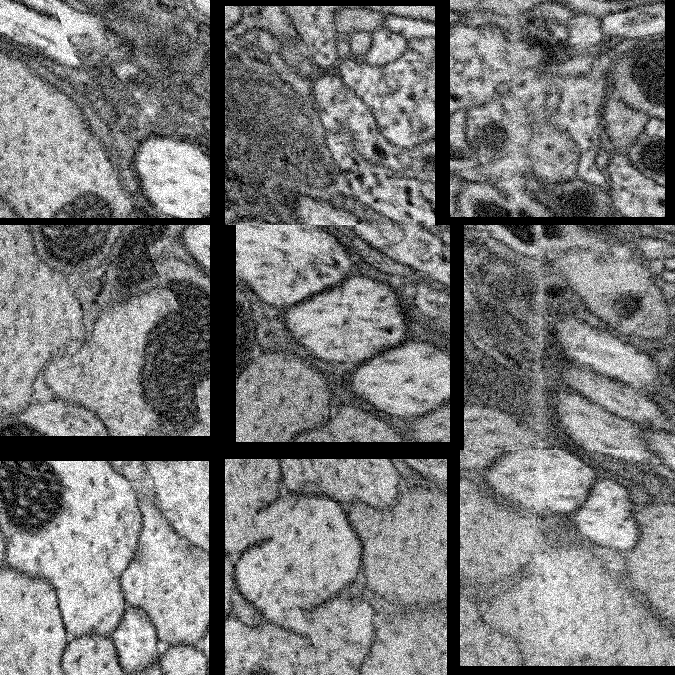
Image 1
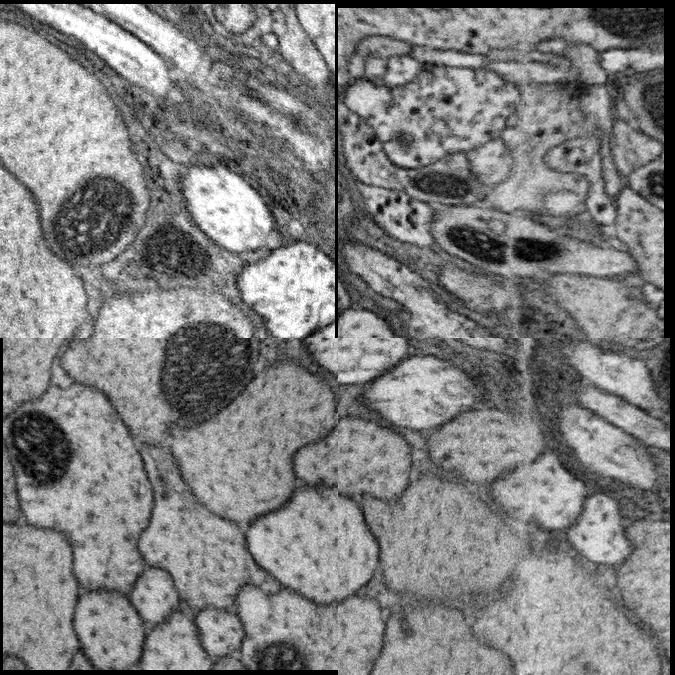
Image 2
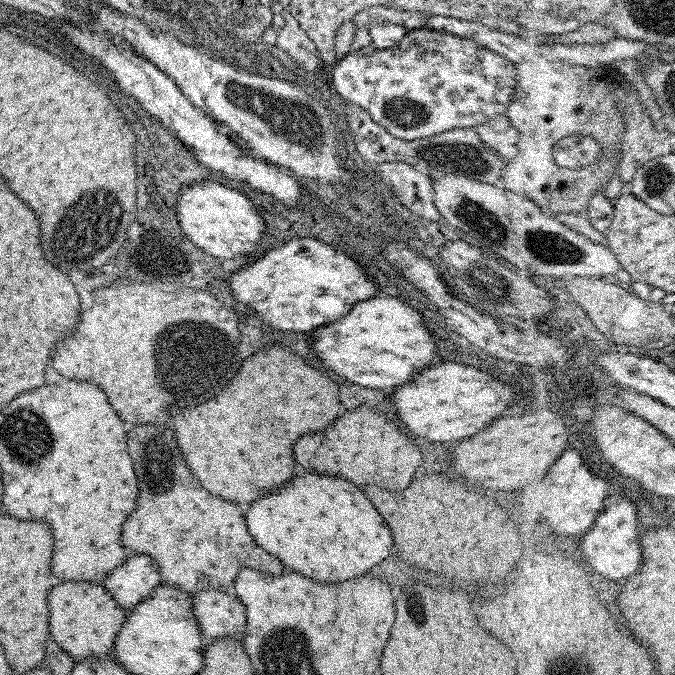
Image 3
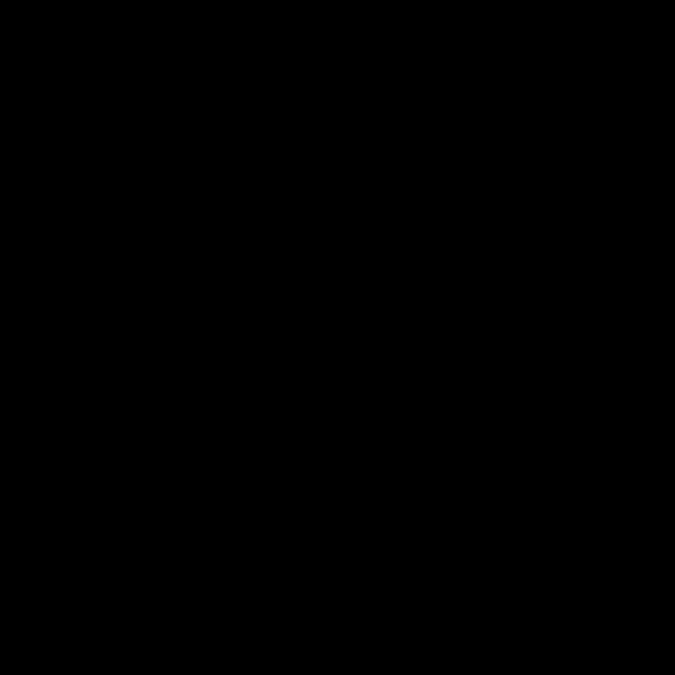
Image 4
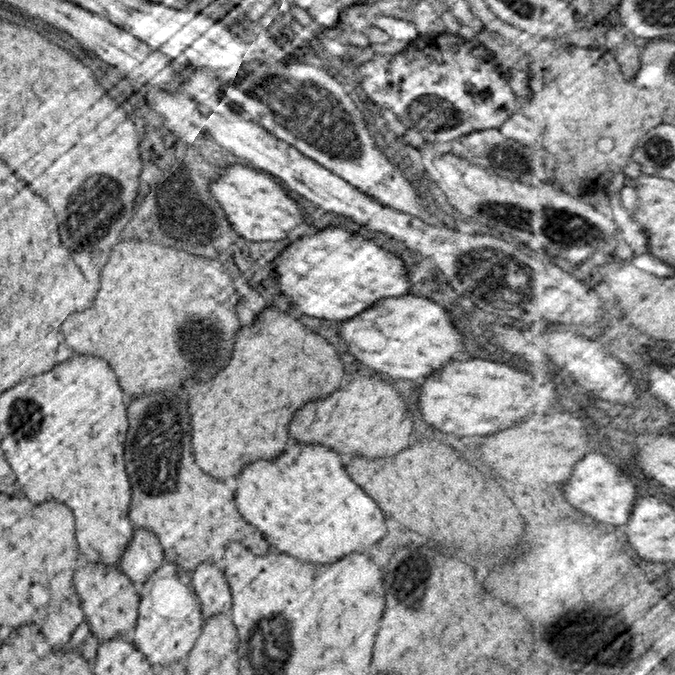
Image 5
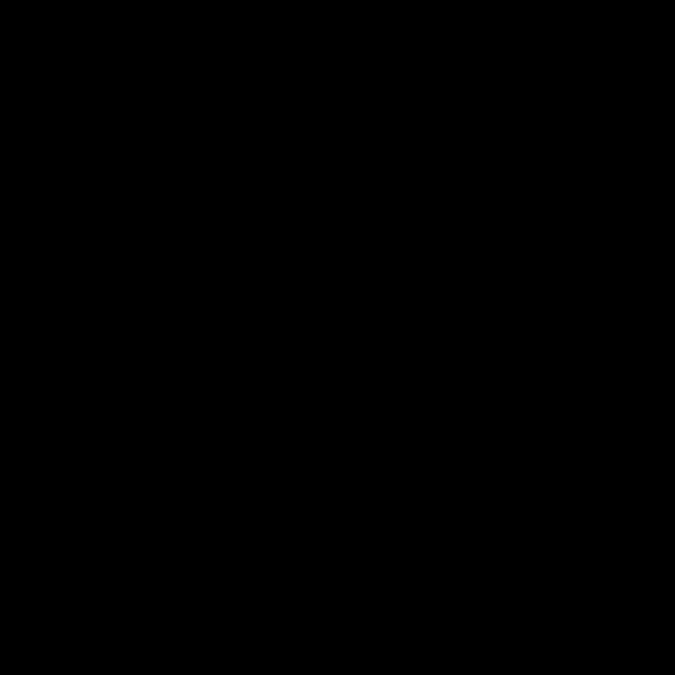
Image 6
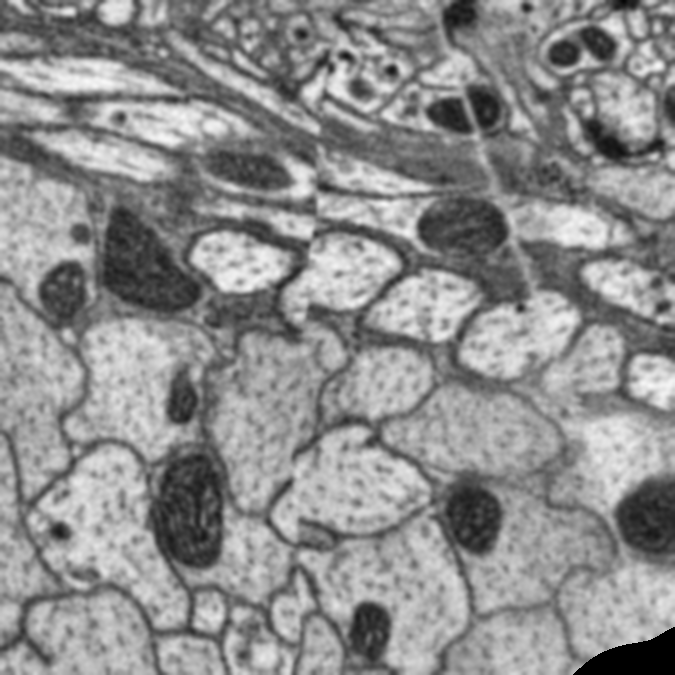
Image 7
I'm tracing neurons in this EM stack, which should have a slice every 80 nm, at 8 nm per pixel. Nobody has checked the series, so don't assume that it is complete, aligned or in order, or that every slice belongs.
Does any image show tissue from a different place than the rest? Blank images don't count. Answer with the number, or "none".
none

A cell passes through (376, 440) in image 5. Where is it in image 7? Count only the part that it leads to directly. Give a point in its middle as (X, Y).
(384, 382)

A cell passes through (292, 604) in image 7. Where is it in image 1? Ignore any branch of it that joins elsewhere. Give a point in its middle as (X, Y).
(185, 668)

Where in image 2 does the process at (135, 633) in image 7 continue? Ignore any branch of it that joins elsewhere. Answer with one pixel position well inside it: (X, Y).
(27, 601)

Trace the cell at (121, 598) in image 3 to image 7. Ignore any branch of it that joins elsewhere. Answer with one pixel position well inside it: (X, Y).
(209, 615)

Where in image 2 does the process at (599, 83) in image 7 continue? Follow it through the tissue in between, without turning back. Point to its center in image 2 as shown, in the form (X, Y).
(654, 237)

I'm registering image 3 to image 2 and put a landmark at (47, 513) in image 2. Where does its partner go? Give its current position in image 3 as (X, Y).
(30, 513)

